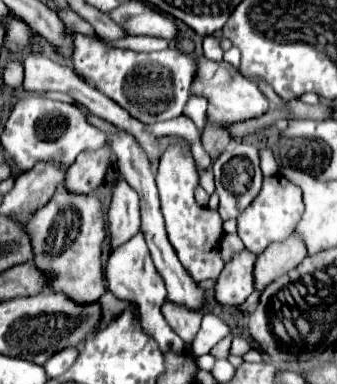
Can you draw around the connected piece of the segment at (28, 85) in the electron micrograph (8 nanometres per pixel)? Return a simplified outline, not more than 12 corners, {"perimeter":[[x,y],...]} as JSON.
{"perimeter":[[43,54],[23,56],[29,92],[65,92],[139,140],[151,166],[159,138],[147,124]]}

